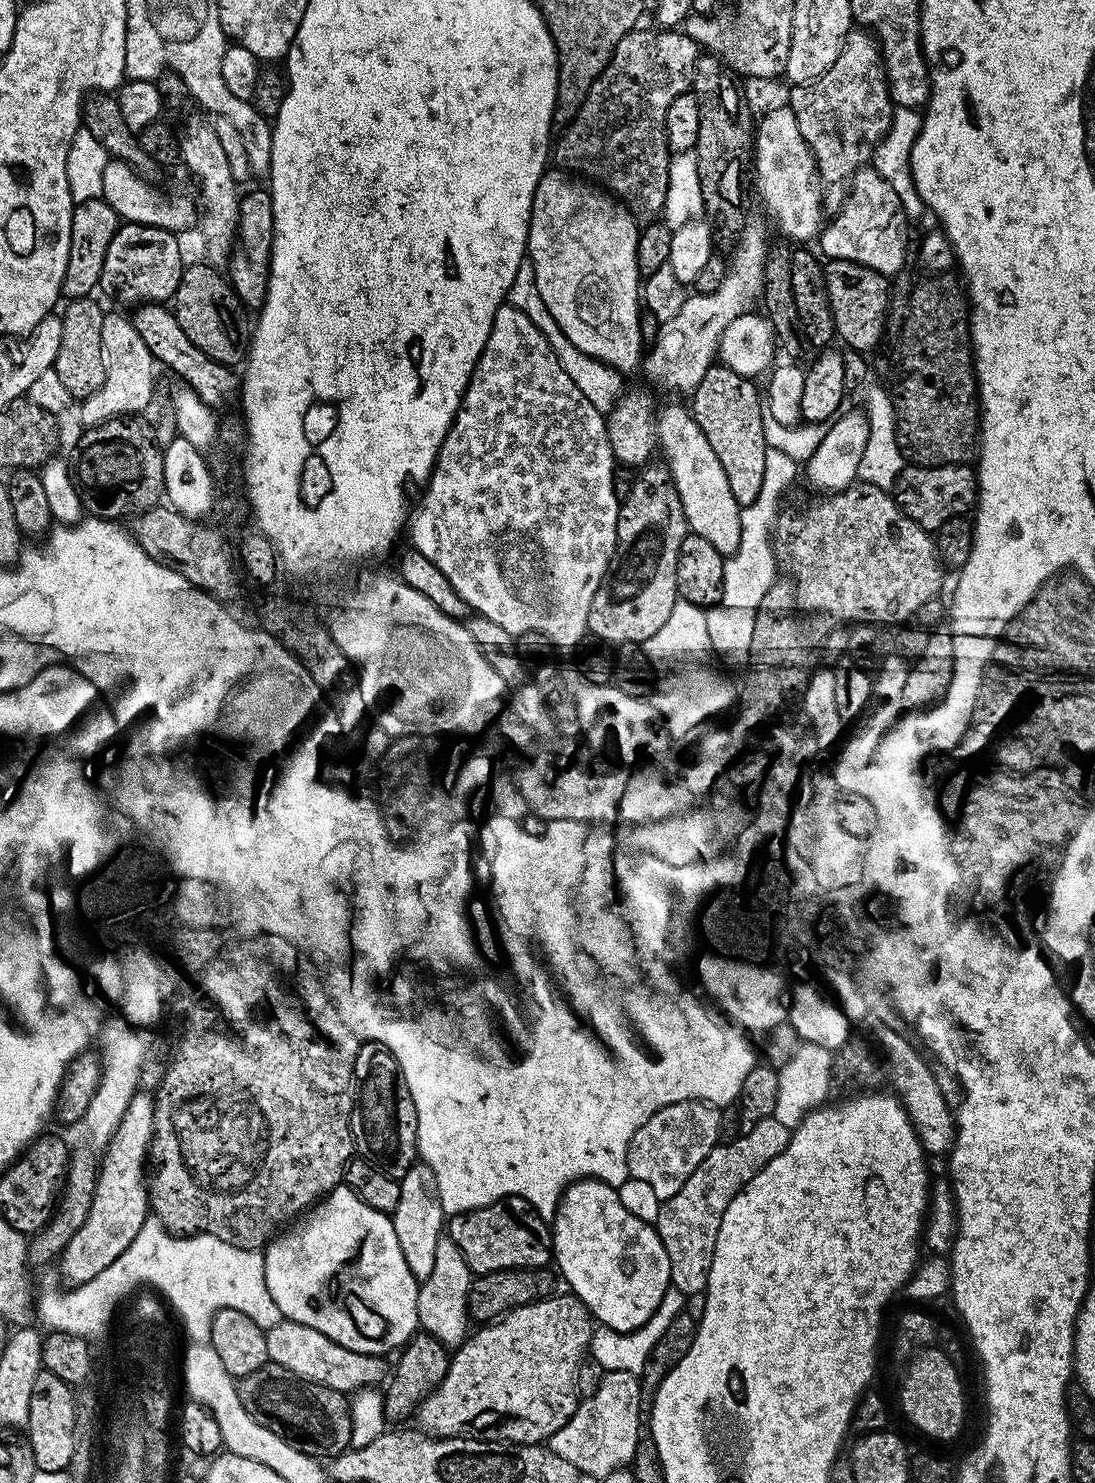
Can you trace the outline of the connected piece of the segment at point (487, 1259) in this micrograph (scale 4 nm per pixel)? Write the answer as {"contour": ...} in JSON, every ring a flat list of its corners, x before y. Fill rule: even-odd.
{"contour":[[505,1198,495,1204,471,1208,446,1220,446,1235,462,1250,468,1269,485,1276,507,1268,542,1268,553,1263,552,1230,532,1205,519,1198]]}

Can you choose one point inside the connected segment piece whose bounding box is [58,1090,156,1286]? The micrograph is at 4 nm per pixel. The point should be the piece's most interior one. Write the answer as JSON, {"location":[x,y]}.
{"location":[121,1167]}

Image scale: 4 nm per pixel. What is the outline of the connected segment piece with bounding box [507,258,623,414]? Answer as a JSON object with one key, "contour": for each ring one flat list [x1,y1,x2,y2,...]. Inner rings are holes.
{"contour":[[525,258,518,266,518,274,512,283,512,289,508,292,507,303,512,304,530,317,534,322,534,326,538,326,538,330,547,338,549,344,552,345,557,358,559,358,564,371,570,374,571,380,579,390,582,391,584,397,602,413,609,413,612,406,619,400,622,395,621,373,617,369,609,368,605,364,595,363,583,372,579,369,581,361,581,353,566,338,566,334,562,334,562,330,558,326,558,322,554,322,554,318,550,318,550,310,546,310,546,306,542,302,542,298,538,294,538,286,534,278,534,266,531,260]]}

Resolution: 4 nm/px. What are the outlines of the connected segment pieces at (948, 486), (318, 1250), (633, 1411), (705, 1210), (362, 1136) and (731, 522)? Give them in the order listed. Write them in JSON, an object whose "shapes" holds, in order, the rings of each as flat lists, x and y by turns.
{"shapes":[[[949,462,937,468,914,467,918,466,904,466,901,469,894,485,894,499,901,512,905,512,929,534,935,533,942,522,965,515,975,505,978,499,978,476,969,465]],[[333,1188,295,1223,285,1227,263,1253,262,1283,270,1290,270,1298,278,1302,283,1319,310,1326,310,1330,326,1334,326,1338,338,1342,338,1346,346,1346,346,1350,381,1358,387,1357,387,1352,395,1353,403,1348,416,1335,420,1323,420,1284,414,1274,410,1274,406,1258,402,1258,402,1246,398,1246,398,1234,394,1234,391,1215,374,1210,374,1206,366,1206,352,1188]],[[605,1371,603,1378,589,1400,581,1399,573,1418,563,1428,563,1435,572,1440,593,1440,608,1466,627,1467,635,1456,640,1436,640,1410,642,1408,641,1379,624,1371]],[[767,1116,747,1129,745,1136,732,1140,729,1144,717,1143,715,1148,702,1158,698,1170,682,1182,682,1190,674,1198,663,1201,655,1222,656,1233,660,1235,666,1254,670,1254,672,1271,671,1287,685,1293,688,1298,699,1297,708,1287,710,1262,714,1258,714,1242,718,1242,718,1232,722,1226,722,1216,726,1208,738,1194,738,1190,758,1170,762,1170,771,1160,778,1158,786,1150,790,1130,782,1126,775,1116]],[[364,1042,356,1056,354,1080,358,1085,352,1106,352,1138,355,1151,378,1170,400,1181,418,1162,418,1122,406,1078,388,1048]],[[672,406,664,413,659,413,656,439,659,447,664,447,663,459,676,482,689,529,706,538,719,552,733,553,739,546,739,516,742,506,730,490,730,482,726,478,726,470,722,470,722,462,718,462,718,454,710,450,710,442,706,442,706,434,702,434,691,411,687,407]]]}

